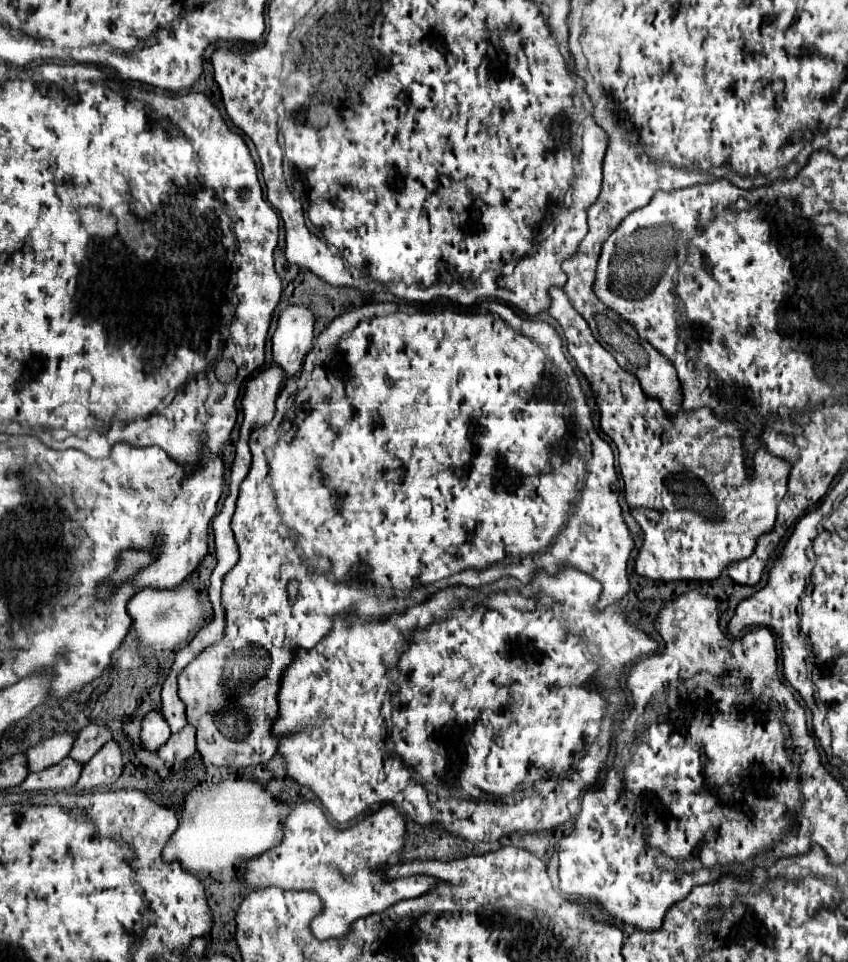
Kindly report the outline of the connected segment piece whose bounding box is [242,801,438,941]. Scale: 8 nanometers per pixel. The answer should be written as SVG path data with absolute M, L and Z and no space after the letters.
M302 801L294 805L294 809L284 821L282 843L276 845L272 851L266 851L258 859L248 861L242 873L242 883L250 891L282 887L316 893L322 899L322 913L316 915L310 923L314 937L318 941L342 939L344 935L348 935L350 923L354 923L358 917L382 913L394 903L402 899L422 897L438 885L438 881L428 875L412 875L398 879L390 879L384 875L384 869L388 869L392 863L398 863L398 855L404 849L402 845L406 837L406 821L392 805L384 805L376 813L358 821L356 825L340 829L330 827L326 815L316 803Z

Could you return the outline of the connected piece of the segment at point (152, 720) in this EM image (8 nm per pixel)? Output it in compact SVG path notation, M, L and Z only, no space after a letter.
M152 709L150 713L146 713L142 719L142 733L140 733L144 747L150 751L156 751L160 745L168 741L168 737L170 737L170 729L162 711Z

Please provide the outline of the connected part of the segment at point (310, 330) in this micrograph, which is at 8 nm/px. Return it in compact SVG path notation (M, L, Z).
M290 305L278 315L278 327L274 331L274 361L286 367L288 377L294 377L302 369L302 361L312 347L312 337L314 337L314 313L306 305Z

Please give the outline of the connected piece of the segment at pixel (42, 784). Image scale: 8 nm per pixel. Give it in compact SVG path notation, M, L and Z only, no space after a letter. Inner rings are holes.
M72 757L62 759L54 767L48 767L40 773L30 773L26 781L20 785L24 791L64 791L76 785L82 773L82 763L74 761Z

